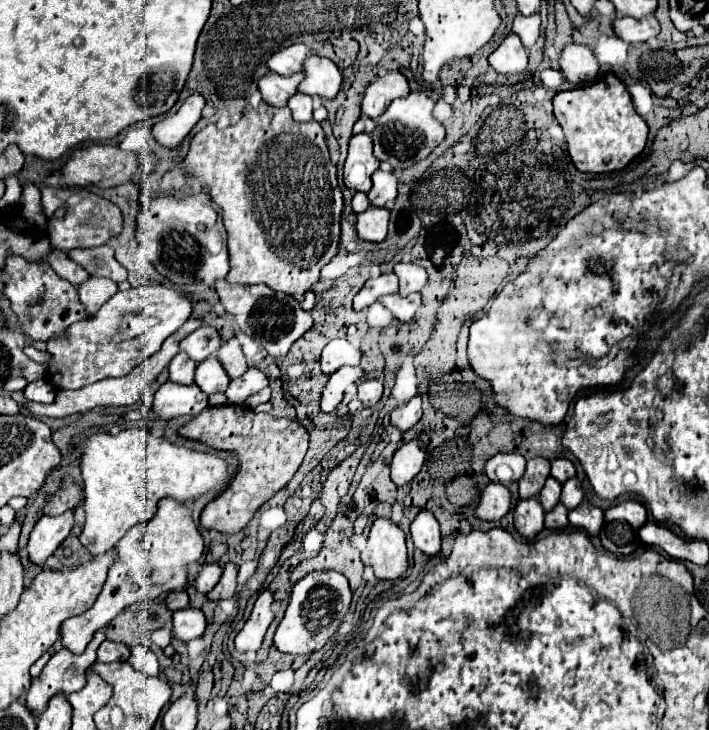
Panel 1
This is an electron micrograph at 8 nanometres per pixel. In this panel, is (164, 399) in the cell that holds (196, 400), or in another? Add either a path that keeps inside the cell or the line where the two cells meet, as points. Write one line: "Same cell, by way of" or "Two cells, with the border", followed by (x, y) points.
Same cell, by way of (180, 397)

